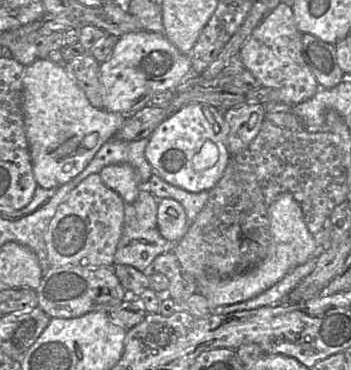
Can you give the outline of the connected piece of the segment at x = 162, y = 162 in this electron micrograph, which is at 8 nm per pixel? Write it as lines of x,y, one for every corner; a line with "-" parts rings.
190,103
164,119
153,131
145,157
166,182
189,192
210,191
222,178
230,158
229,125
215,106

